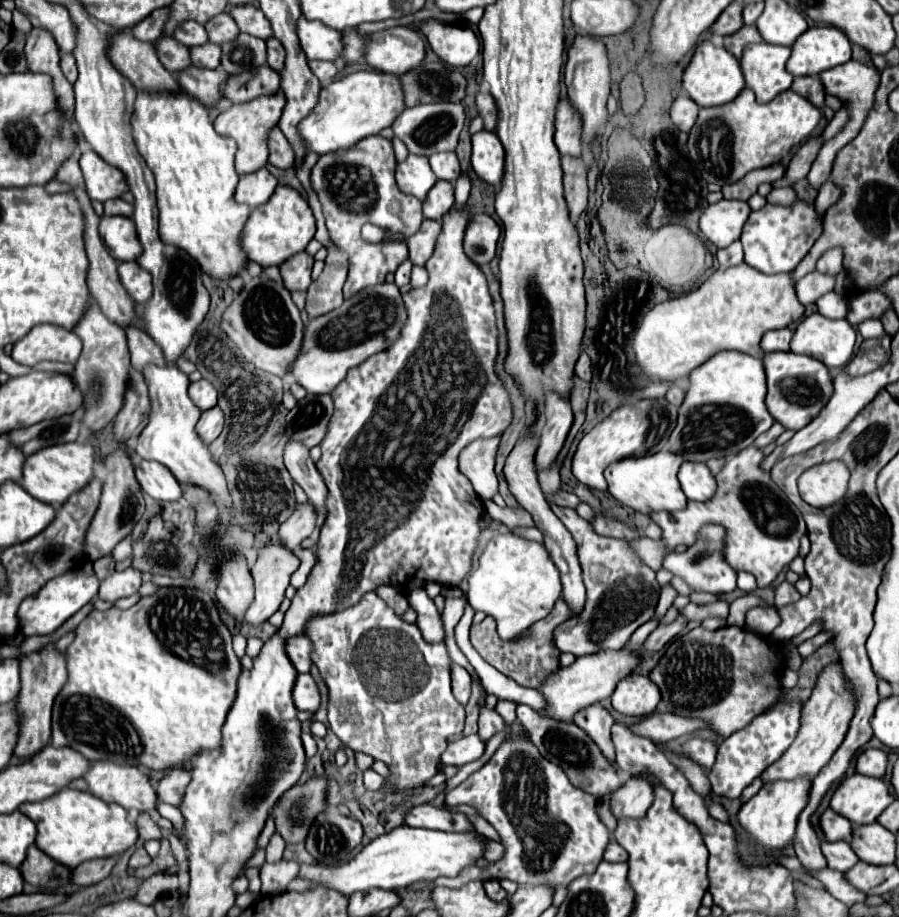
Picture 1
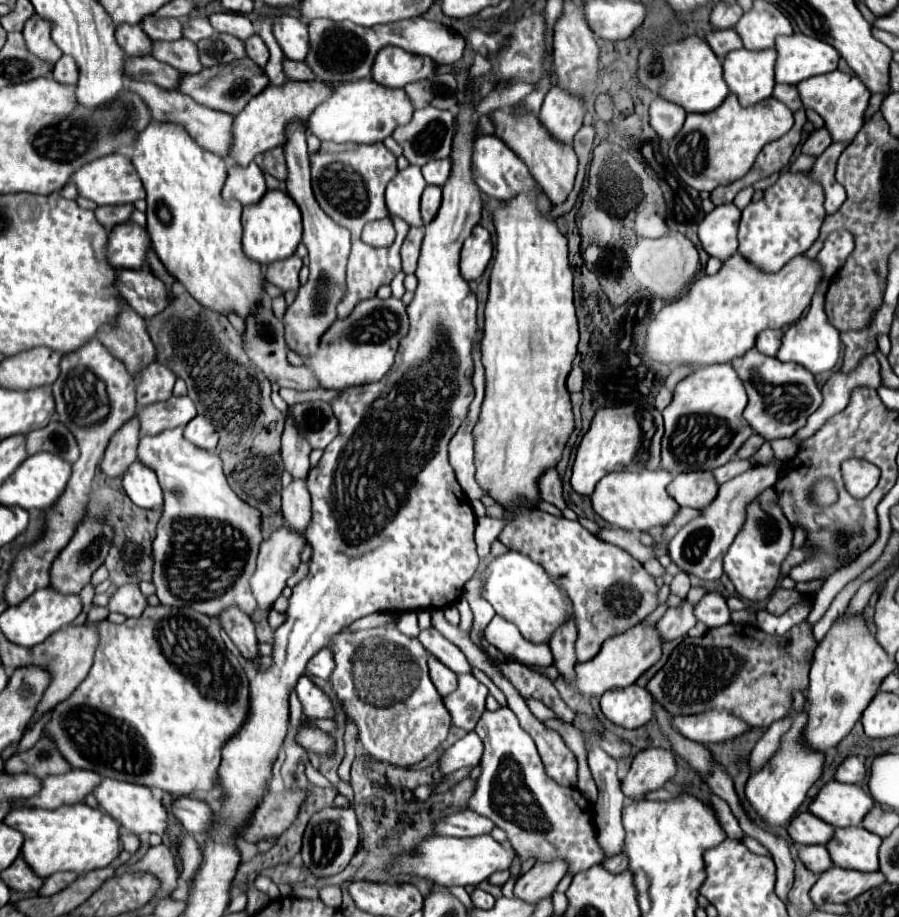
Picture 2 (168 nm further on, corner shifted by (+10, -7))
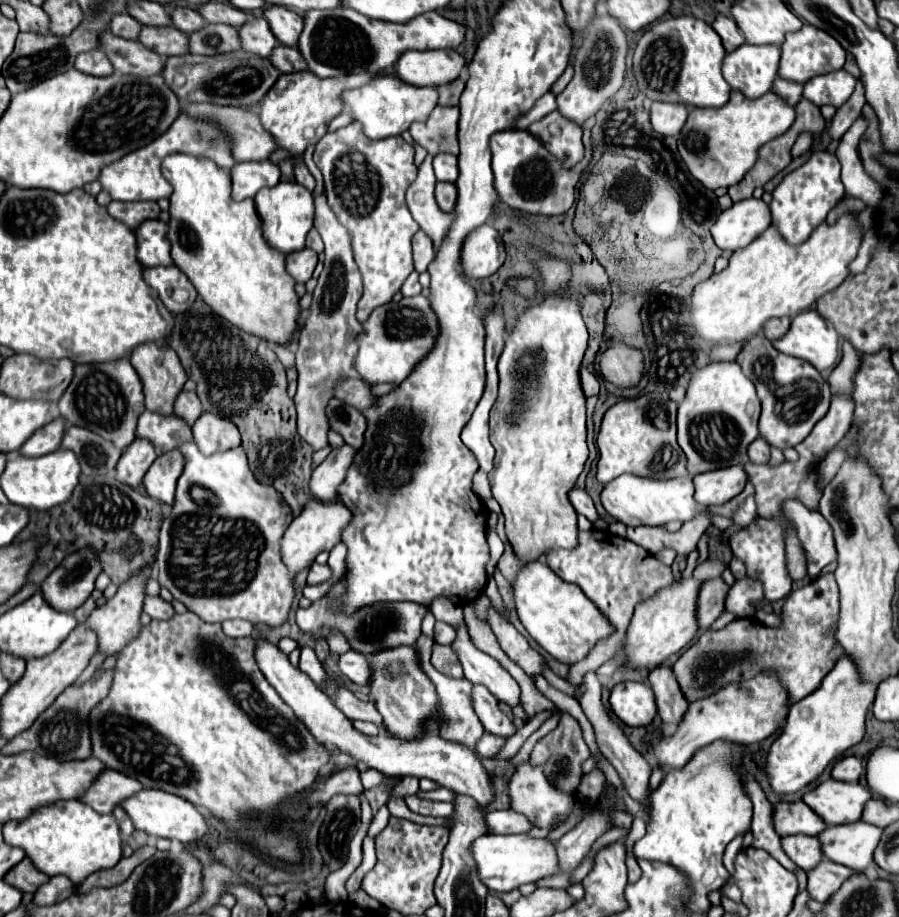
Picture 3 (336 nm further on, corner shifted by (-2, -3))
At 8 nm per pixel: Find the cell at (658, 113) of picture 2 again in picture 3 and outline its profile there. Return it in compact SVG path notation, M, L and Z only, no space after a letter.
M652 103L650 107L650 123L656 133L668 137L678 135L684 127L688 111L680 103Z

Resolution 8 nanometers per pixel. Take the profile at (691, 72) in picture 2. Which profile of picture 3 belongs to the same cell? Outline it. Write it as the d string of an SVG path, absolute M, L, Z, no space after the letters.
M682 15L674 19L664 19L654 23L638 41L632 57L632 71L638 83L638 91L646 95L650 101L666 101L666 103L682 103L694 107L722 107L730 97L730 85L722 77L722 59L726 51L718 33L692 15Z

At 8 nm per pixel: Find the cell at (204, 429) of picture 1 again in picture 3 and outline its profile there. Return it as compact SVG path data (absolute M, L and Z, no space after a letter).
M210 412L202 413L202 417L192 427L194 441L204 455L214 455L218 451L228 451L240 447L240 431L226 417Z

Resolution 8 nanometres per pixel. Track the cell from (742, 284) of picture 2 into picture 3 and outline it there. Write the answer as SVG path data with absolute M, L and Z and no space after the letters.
M844 215L844 219L840 219L840 223L834 223L832 227L828 227L828 221L822 223L820 227L816 227L816 231L812 231L808 241L800 243L800 247L788 247L788 243L784 243L784 239L780 239L780 235L776 235L776 231L768 227L748 247L732 253L728 269L724 269L718 275L712 275L694 289L690 325L696 331L696 335L704 337L706 341L738 343L760 333L762 325L768 319L784 317L784 315L796 317L798 313L810 309L810 305L820 295L832 291L848 277L850 273L848 265L854 261L860 243L862 243L862 235L860 231L856 231L856 215Z

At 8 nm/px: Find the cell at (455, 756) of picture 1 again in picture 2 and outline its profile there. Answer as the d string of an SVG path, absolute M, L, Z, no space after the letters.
M472 731L444 751L444 755L438 761L438 767L442 775L450 775L462 767L476 767L480 763L480 757L482 757L482 743L480 737Z

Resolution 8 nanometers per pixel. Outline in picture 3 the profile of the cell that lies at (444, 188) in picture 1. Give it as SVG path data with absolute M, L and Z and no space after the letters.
M436 183L436 201L442 211L454 211L456 185L454 183Z

